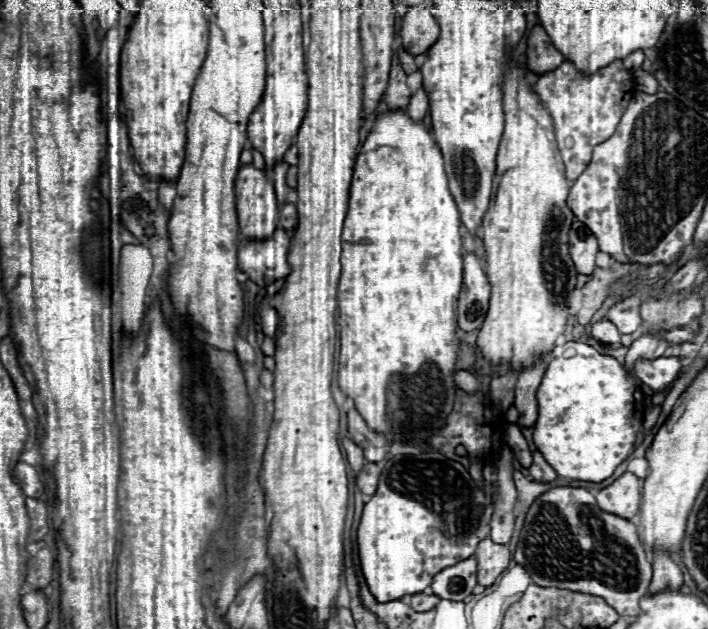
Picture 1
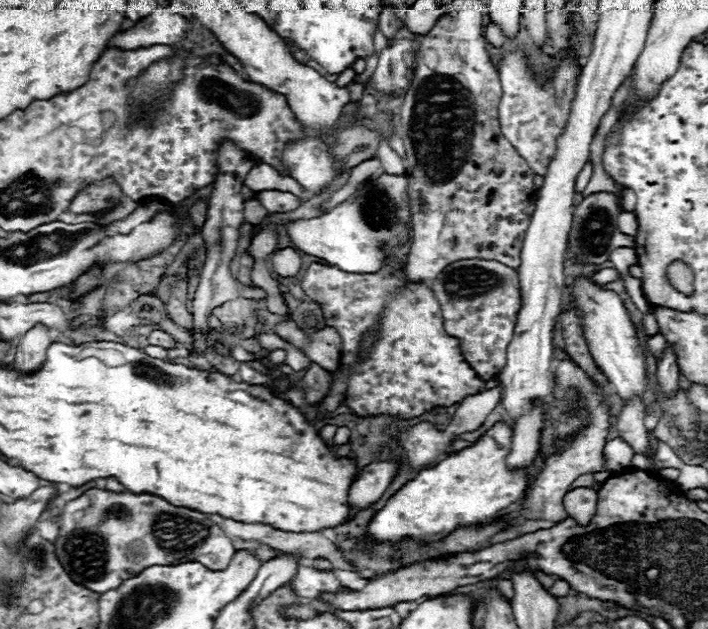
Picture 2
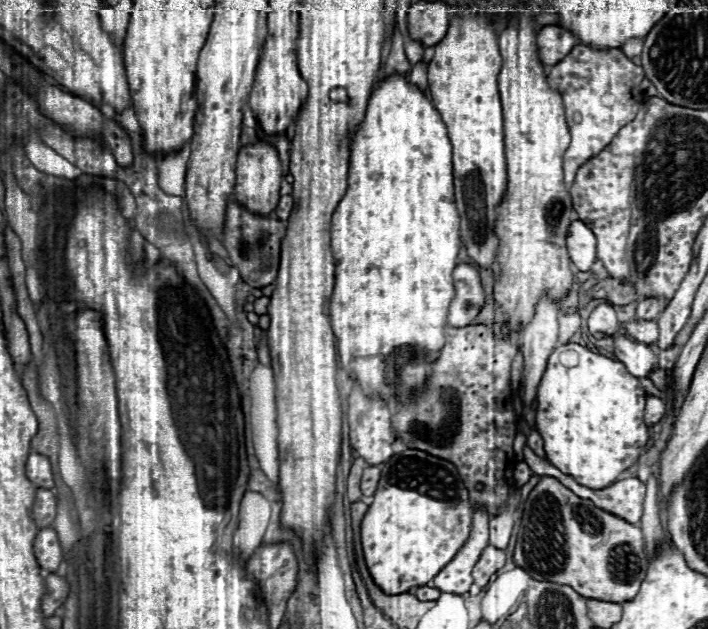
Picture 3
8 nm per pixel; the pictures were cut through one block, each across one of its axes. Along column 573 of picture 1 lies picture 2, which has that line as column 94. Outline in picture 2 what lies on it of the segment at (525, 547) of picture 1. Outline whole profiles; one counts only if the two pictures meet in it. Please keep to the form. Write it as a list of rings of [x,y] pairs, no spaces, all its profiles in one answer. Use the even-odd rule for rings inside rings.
[[[92,488],[86,490],[82,496],[70,500],[64,506],[60,520],[62,520],[60,536],[54,542],[58,560],[62,562],[64,570],[70,574],[74,582],[100,594],[118,588],[126,578],[132,578],[144,568],[156,564],[164,566],[180,562],[202,562],[210,570],[226,570],[236,552],[230,538],[222,532],[220,526],[208,520],[206,514],[184,506],[172,506],[170,502],[154,494],[132,494],[132,492],[116,494],[110,490]]]

